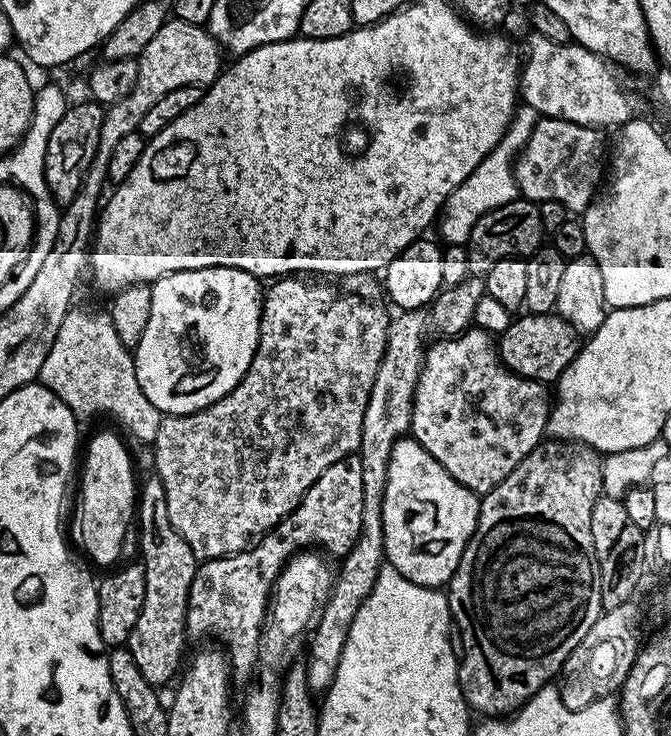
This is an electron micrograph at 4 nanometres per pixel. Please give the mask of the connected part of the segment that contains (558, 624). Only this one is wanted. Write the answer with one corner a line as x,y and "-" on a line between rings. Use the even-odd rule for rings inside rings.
545,439
498,486
483,493
480,500
480,520
476,523
474,534
458,562
458,570
454,570
451,580
446,585
448,605
452,611
455,631
458,633
458,644
464,647
464,656
459,657
460,689
464,701
473,713
481,712
484,718
504,718
516,712
522,705
534,698
538,690
549,687
554,678
561,675
563,663
570,656
570,652
578,646
582,638
589,633
590,626
598,621
602,613
602,594
600,593
600,575
596,572
596,555
594,554
594,538
590,538
590,510
594,510
594,502
602,495
601,453
591,449
586,444
574,444
570,440

